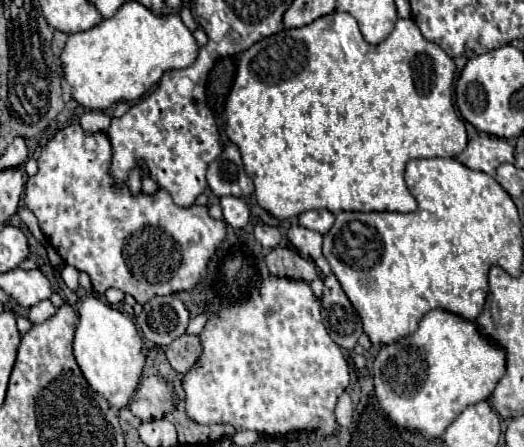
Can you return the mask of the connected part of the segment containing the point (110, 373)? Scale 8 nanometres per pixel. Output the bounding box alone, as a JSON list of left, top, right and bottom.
[74,296,144,408]

